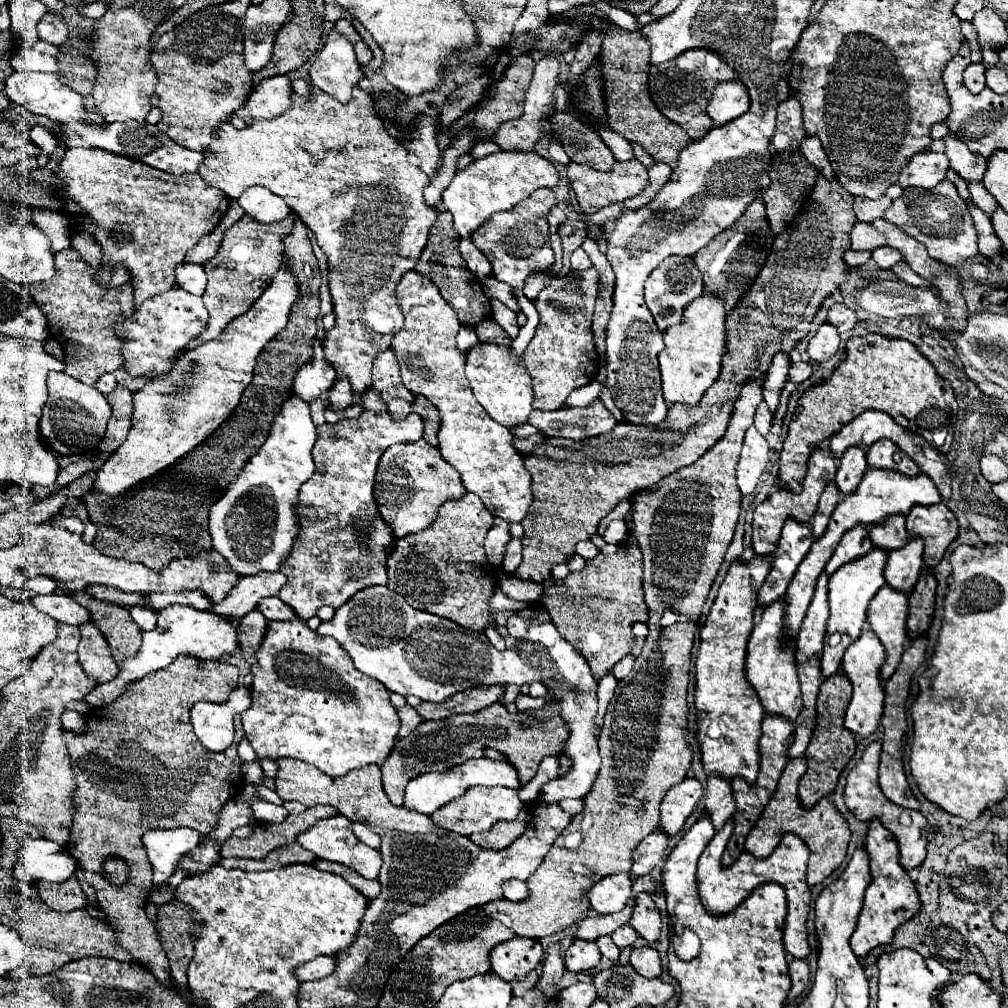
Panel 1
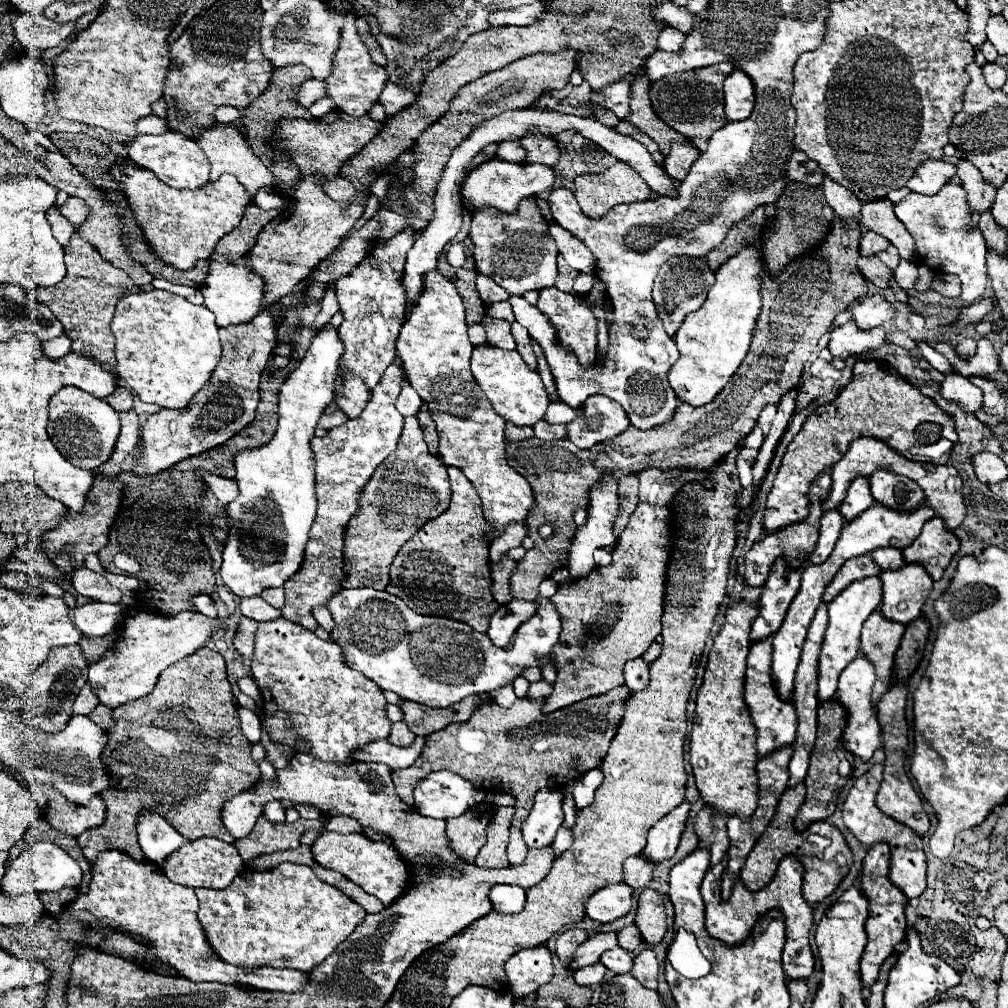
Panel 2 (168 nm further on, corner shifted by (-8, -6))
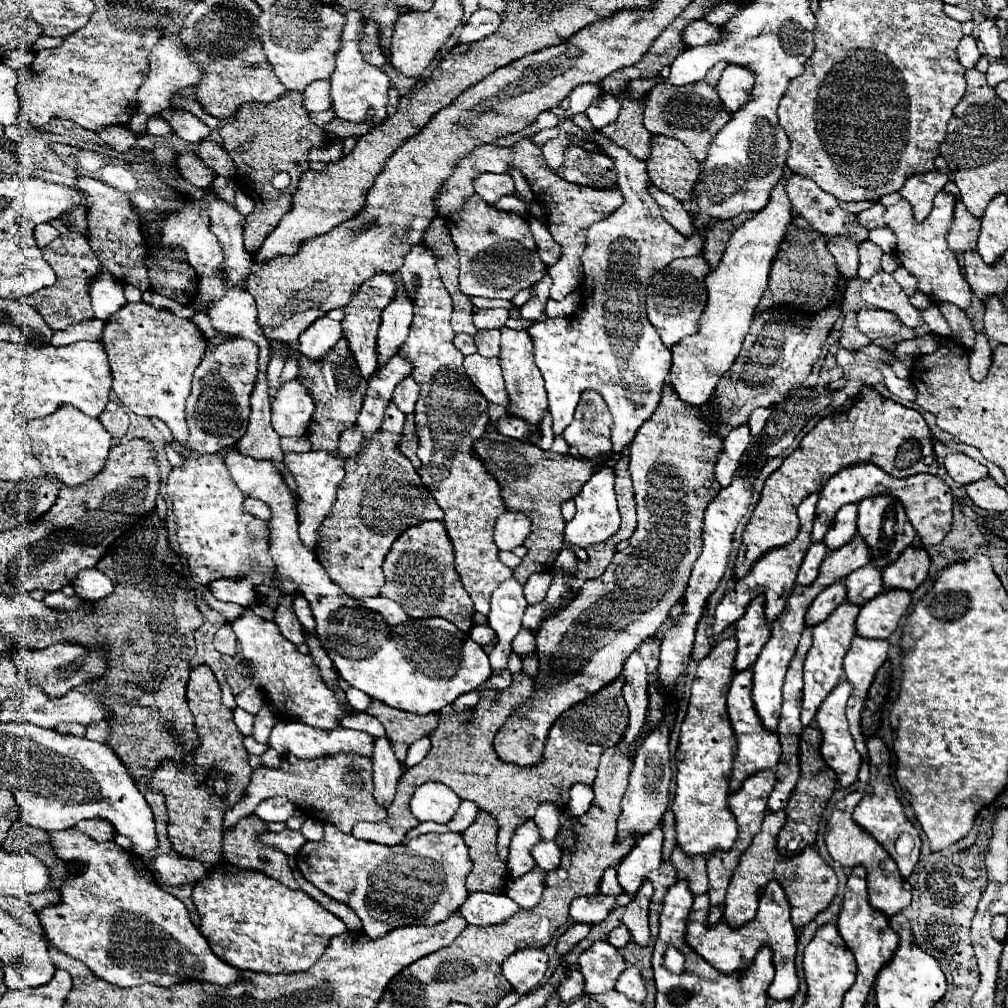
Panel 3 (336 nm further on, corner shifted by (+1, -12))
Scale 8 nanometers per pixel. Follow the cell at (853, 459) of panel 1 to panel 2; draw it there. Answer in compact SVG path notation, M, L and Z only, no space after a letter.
M856 476L856 480L852 480L844 504L840 504L840 514L844 516L844 520L852 520L856 518L860 512L864 512L870 504L872 504L872 492L870 492L870 484L866 476Z

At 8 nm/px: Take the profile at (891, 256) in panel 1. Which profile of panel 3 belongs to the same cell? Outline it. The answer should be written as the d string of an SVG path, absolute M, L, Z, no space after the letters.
M903 266L895 270L893 278L895 278L895 280L901 284L901 288L903 288L903 290L905 290L909 296L917 292L917 282L915 282L915 276L913 276L913 274L909 274L907 270L903 270Z

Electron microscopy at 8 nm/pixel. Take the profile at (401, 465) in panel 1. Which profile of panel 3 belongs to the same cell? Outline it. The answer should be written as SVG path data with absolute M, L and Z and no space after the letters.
M389 402L381 434L363 446L363 454L359 454L359 458L351 458L351 462L347 462L347 476L339 486L335 506L319 528L319 542L315 546L317 560L331 574L333 582L355 598L379 596L385 582L381 564L399 534L419 522L443 518L443 510L421 484L411 462L397 448L403 422L405 414Z

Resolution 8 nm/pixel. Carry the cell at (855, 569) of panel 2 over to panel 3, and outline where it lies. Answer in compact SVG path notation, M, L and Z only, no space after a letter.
M841 582L829 586L827 590L823 590L815 600L813 604L809 606L807 614L805 614L805 626L811 628L811 626L817 626L819 622L823 622L841 602L845 600L845 588Z

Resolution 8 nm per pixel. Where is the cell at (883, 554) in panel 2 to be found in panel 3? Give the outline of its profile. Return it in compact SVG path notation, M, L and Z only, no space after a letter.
M871 564L851 572L843 580L843 584L845 584L845 590L847 590L845 602L851 602L855 606L863 606L865 602L869 602L871 598L875 598L883 592L881 570L871 566Z

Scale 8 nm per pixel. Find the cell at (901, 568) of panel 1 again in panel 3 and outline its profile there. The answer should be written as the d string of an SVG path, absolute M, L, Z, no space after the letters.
M889 590L879 594L879 598L873 598L859 610L859 618L855 620L855 634L861 638L875 638L875 640L889 638L909 606L911 606L911 594L905 590Z

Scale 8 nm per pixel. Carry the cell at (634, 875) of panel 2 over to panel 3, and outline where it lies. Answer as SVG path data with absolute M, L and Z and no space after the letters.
M607 868L605 870L605 874L603 874L601 882L599 882L599 892L601 894L611 894L611 896L619 896L623 892L621 886L619 886L619 882L617 882L615 868Z

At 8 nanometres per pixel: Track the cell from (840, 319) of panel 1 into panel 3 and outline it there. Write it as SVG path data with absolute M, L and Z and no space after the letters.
M879 308L859 310L857 320L859 320L859 330L871 340L895 336L901 328L901 322L899 322L899 318L895 318L895 314L879 310Z

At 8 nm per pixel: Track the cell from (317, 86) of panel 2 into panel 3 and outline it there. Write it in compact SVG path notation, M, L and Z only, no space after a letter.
M315 80L307 86L303 92L303 106L307 112L321 112L331 108L331 96L329 96L329 80Z

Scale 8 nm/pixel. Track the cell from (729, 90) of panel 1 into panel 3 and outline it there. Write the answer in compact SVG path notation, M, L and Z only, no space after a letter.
M729 64L723 70L717 84L717 94L731 114L737 112L739 106L743 106L749 100L753 82L755 82L755 74L743 66Z

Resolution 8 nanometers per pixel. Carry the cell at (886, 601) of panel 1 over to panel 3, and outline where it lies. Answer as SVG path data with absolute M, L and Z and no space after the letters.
M855 636L849 652L845 654L843 672L845 680L853 686L853 694L847 702L847 722L857 750L867 750L865 738L861 734L861 710L867 698L867 690L875 678L875 672L887 660L887 650L887 640L867 640Z

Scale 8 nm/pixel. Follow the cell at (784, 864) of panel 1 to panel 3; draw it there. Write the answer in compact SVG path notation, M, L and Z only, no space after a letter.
M769 882L769 886L765 888L761 900L759 900L759 908L757 908L757 916L755 920L751 920L749 924L741 926L741 928L729 928L725 922L719 922L713 928L705 926L705 920L701 922L701 916L697 916L697 912L701 914L701 910L709 910L709 896L695 896L695 902L691 906L691 916L687 922L687 934L685 934L685 942L711 966L715 966L715 970L723 972L723 974L731 974L731 972L741 972L747 970L751 960L755 958L757 950L761 950L763 946L771 948L773 952L773 966L775 966L775 978L773 984L767 990L767 996L773 1000L789 1000L793 998L793 994L799 990L799 980L797 980L797 970L795 970L795 946L797 946L797 930L791 924L789 918L789 902L785 898L783 888L779 886L779 882Z

